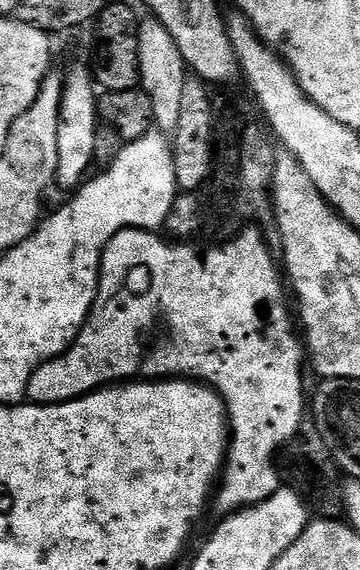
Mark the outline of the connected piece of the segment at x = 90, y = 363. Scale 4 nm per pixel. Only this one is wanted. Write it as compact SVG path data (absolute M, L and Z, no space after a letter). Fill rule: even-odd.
M251 225L235 234L223 247L210 247L207 251L201 251L193 247L190 241L171 241L161 234L153 231L141 231L139 227L129 227L120 233L116 233L106 243L102 254L102 267L98 270L98 292L94 298L94 304L90 310L90 316L86 324L80 329L80 333L74 338L72 346L55 359L49 359L44 365L40 365L32 373L28 381L26 399L34 405L48 403L65 403L67 399L78 399L81 395L89 395L100 387L117 385L123 381L134 381L141 377L146 381L153 381L163 377L181 377L192 379L206 384L221 397L226 405L228 416L228 454L224 464L224 470L220 476L220 482L216 487L216 503L222 513L233 513L244 507L251 507L268 497L272 497L280 490L278 483L278 467L274 464L274 454L285 445L289 439L298 435L302 427L302 410L307 410L308 399L302 396L302 359L304 363L304 343L296 330L296 319L292 314L292 303L288 298L288 287L284 282L283 272L274 264L266 243L257 226Z

